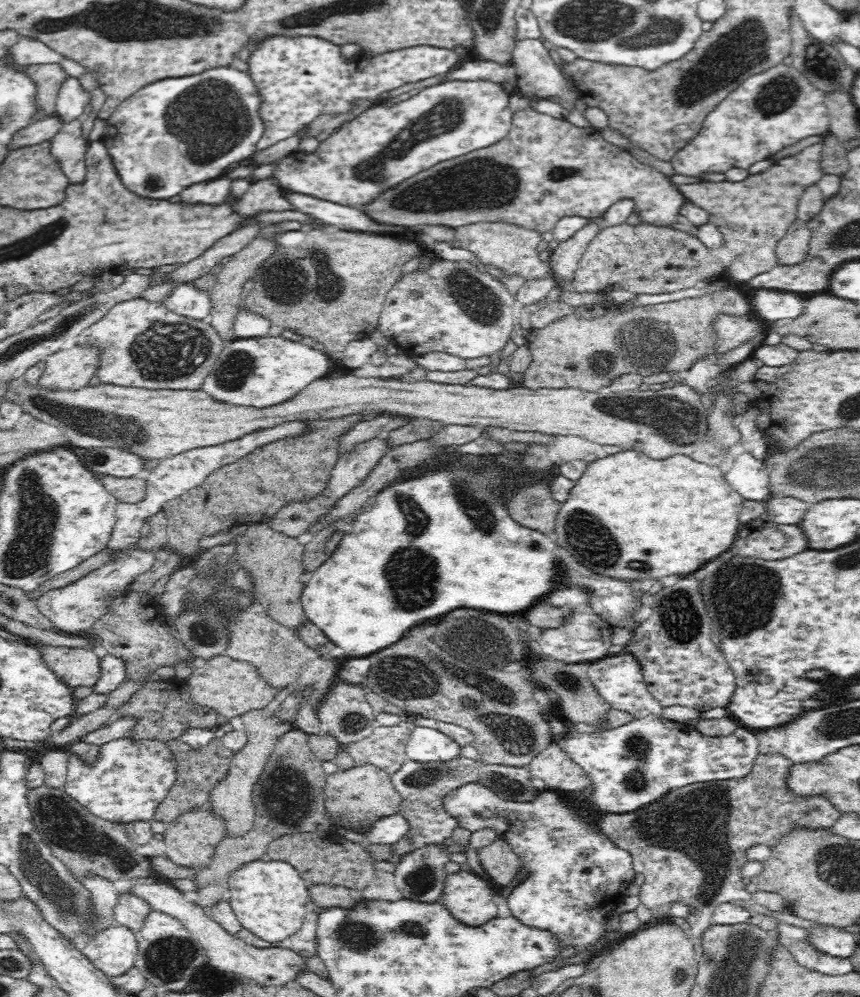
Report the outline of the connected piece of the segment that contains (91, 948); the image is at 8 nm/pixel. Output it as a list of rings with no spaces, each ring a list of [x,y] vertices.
[[[121,925],[97,932],[82,952],[98,970],[118,976],[134,967],[137,944],[133,930]]]

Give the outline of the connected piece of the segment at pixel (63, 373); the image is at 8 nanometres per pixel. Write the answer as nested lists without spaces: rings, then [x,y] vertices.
[[[74,344],[70,348],[58,349],[45,358],[45,369],[37,384],[44,388],[61,388],[62,390],[76,390],[90,384],[102,360],[102,350],[96,346]]]

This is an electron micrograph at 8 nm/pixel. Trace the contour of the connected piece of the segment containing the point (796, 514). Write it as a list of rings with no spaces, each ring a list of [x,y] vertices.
[[[772,496],[765,502],[765,505],[763,518],[769,524],[798,524],[803,514],[810,508],[810,503],[792,497]]]

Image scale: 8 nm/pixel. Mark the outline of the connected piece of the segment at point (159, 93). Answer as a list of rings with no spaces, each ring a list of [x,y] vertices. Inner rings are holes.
[[[224,67],[221,69],[212,69],[197,75],[190,75],[178,78],[169,78],[158,80],[158,82],[146,85],[144,88],[137,90],[133,95],[130,95],[126,100],[119,104],[118,108],[112,113],[110,118],[106,119],[105,132],[100,142],[104,143],[109,149],[111,160],[116,167],[117,174],[121,176],[122,182],[126,185],[129,191],[139,194],[139,196],[155,199],[167,200],[182,193],[186,188],[193,184],[208,182],[209,180],[218,179],[226,175],[228,166],[246,160],[248,156],[257,151],[257,144],[260,142],[265,131],[264,119],[261,115],[263,98],[255,87],[253,77],[248,72],[242,72],[232,67]],[[168,158],[176,158],[176,162],[192,162],[190,166],[182,164],[182,166],[166,166]]]

